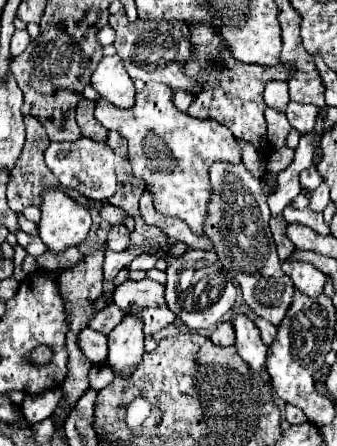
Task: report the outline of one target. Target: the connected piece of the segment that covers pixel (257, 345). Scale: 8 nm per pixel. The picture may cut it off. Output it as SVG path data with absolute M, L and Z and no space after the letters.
M234 316L232 318L234 330L236 330L236 350L240 358L254 370L262 370L268 360L268 346L262 342L258 328L254 322L246 316Z

